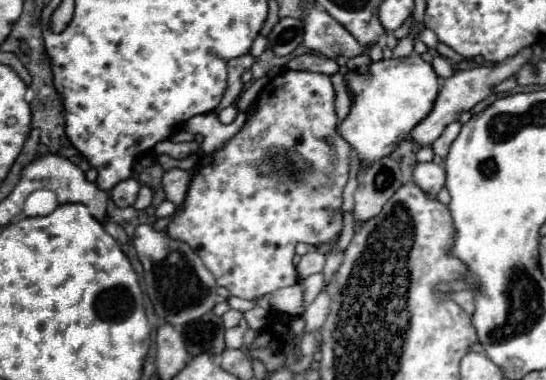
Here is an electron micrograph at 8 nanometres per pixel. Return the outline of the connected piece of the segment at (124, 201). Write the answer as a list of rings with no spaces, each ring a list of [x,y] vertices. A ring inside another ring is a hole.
[[[120,181],[112,191],[110,191],[110,197],[112,201],[118,205],[118,207],[130,207],[136,197],[138,197],[138,189],[140,189],[140,183],[138,181]]]

